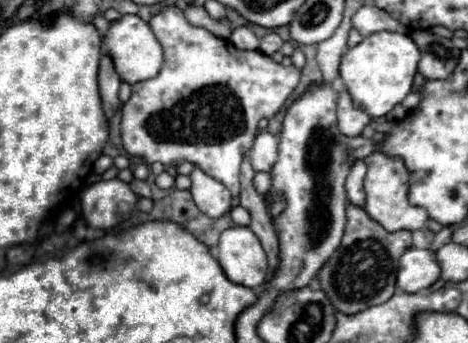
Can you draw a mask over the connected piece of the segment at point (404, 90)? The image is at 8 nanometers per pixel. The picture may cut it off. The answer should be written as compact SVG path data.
M377 31L365 37L359 45L347 49L347 53L341 59L339 71L353 103L357 103L357 107L361 107L371 117L383 117L395 105L399 105L407 97L407 93L411 93L417 63L419 49L409 35Z

